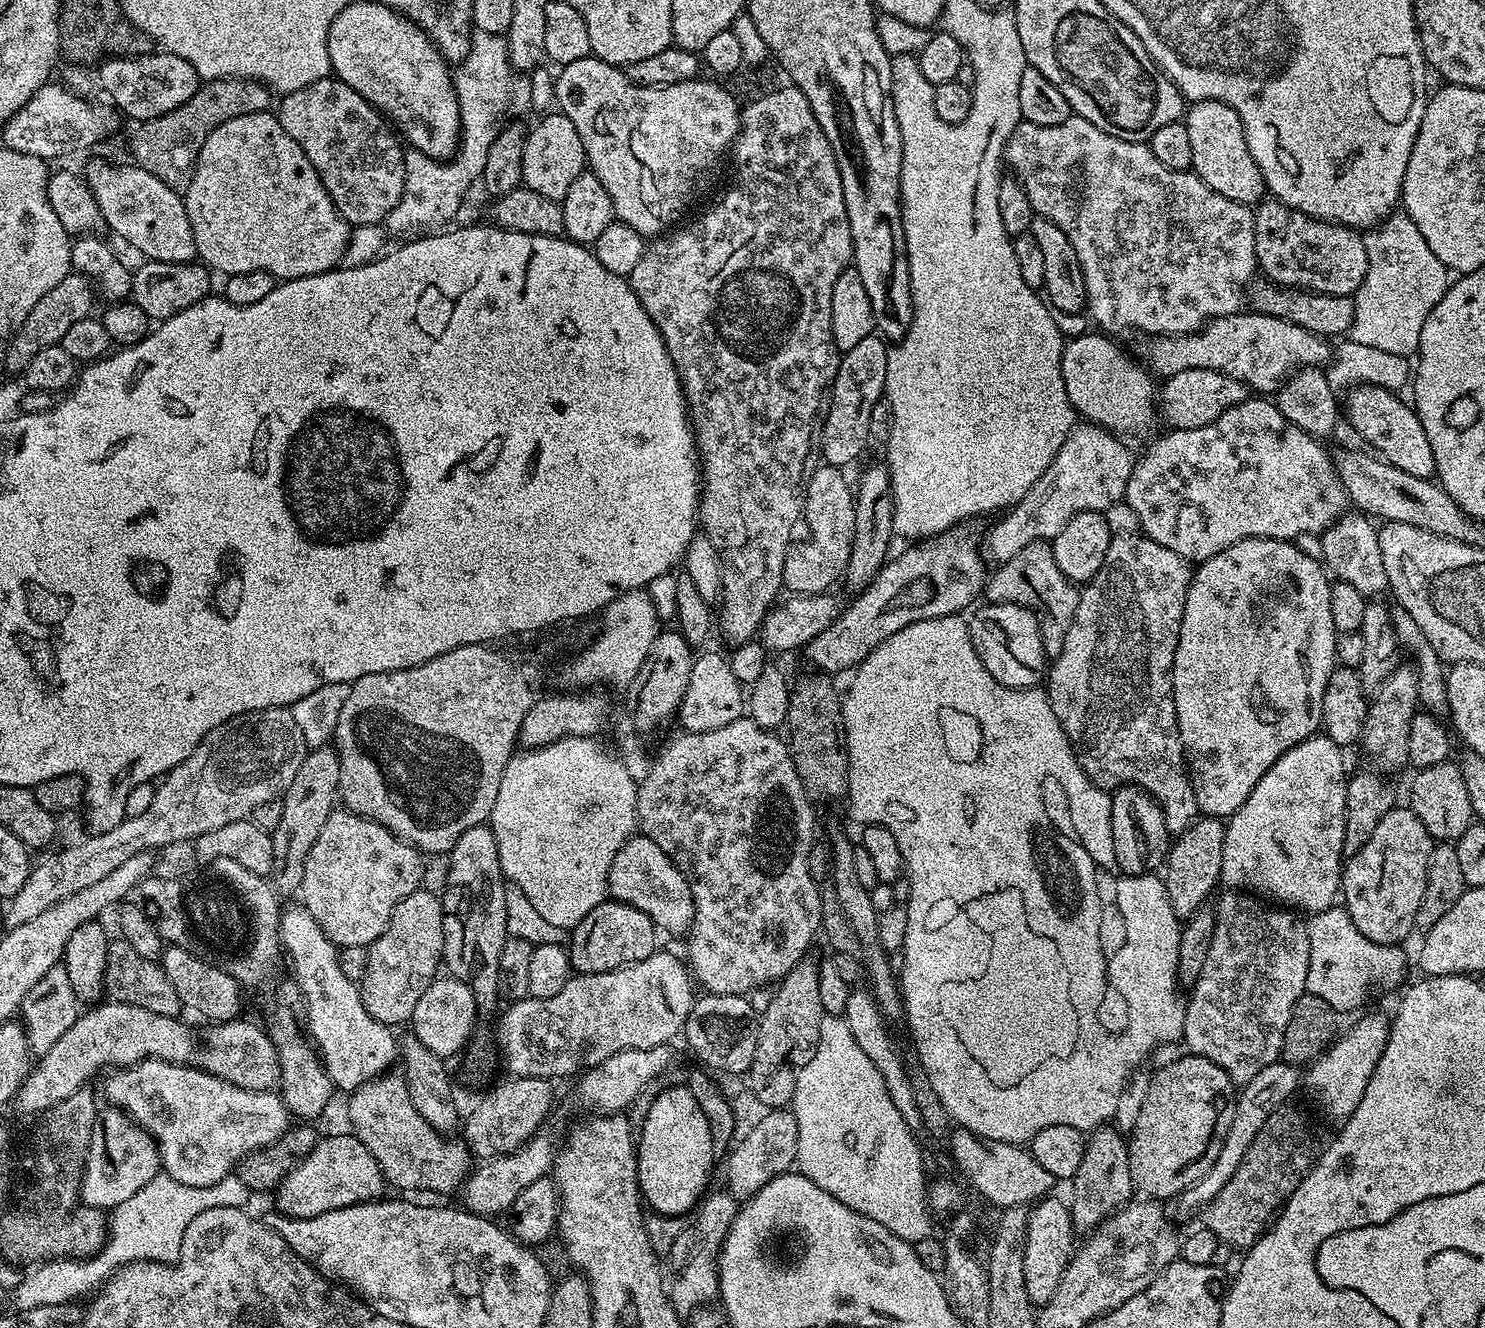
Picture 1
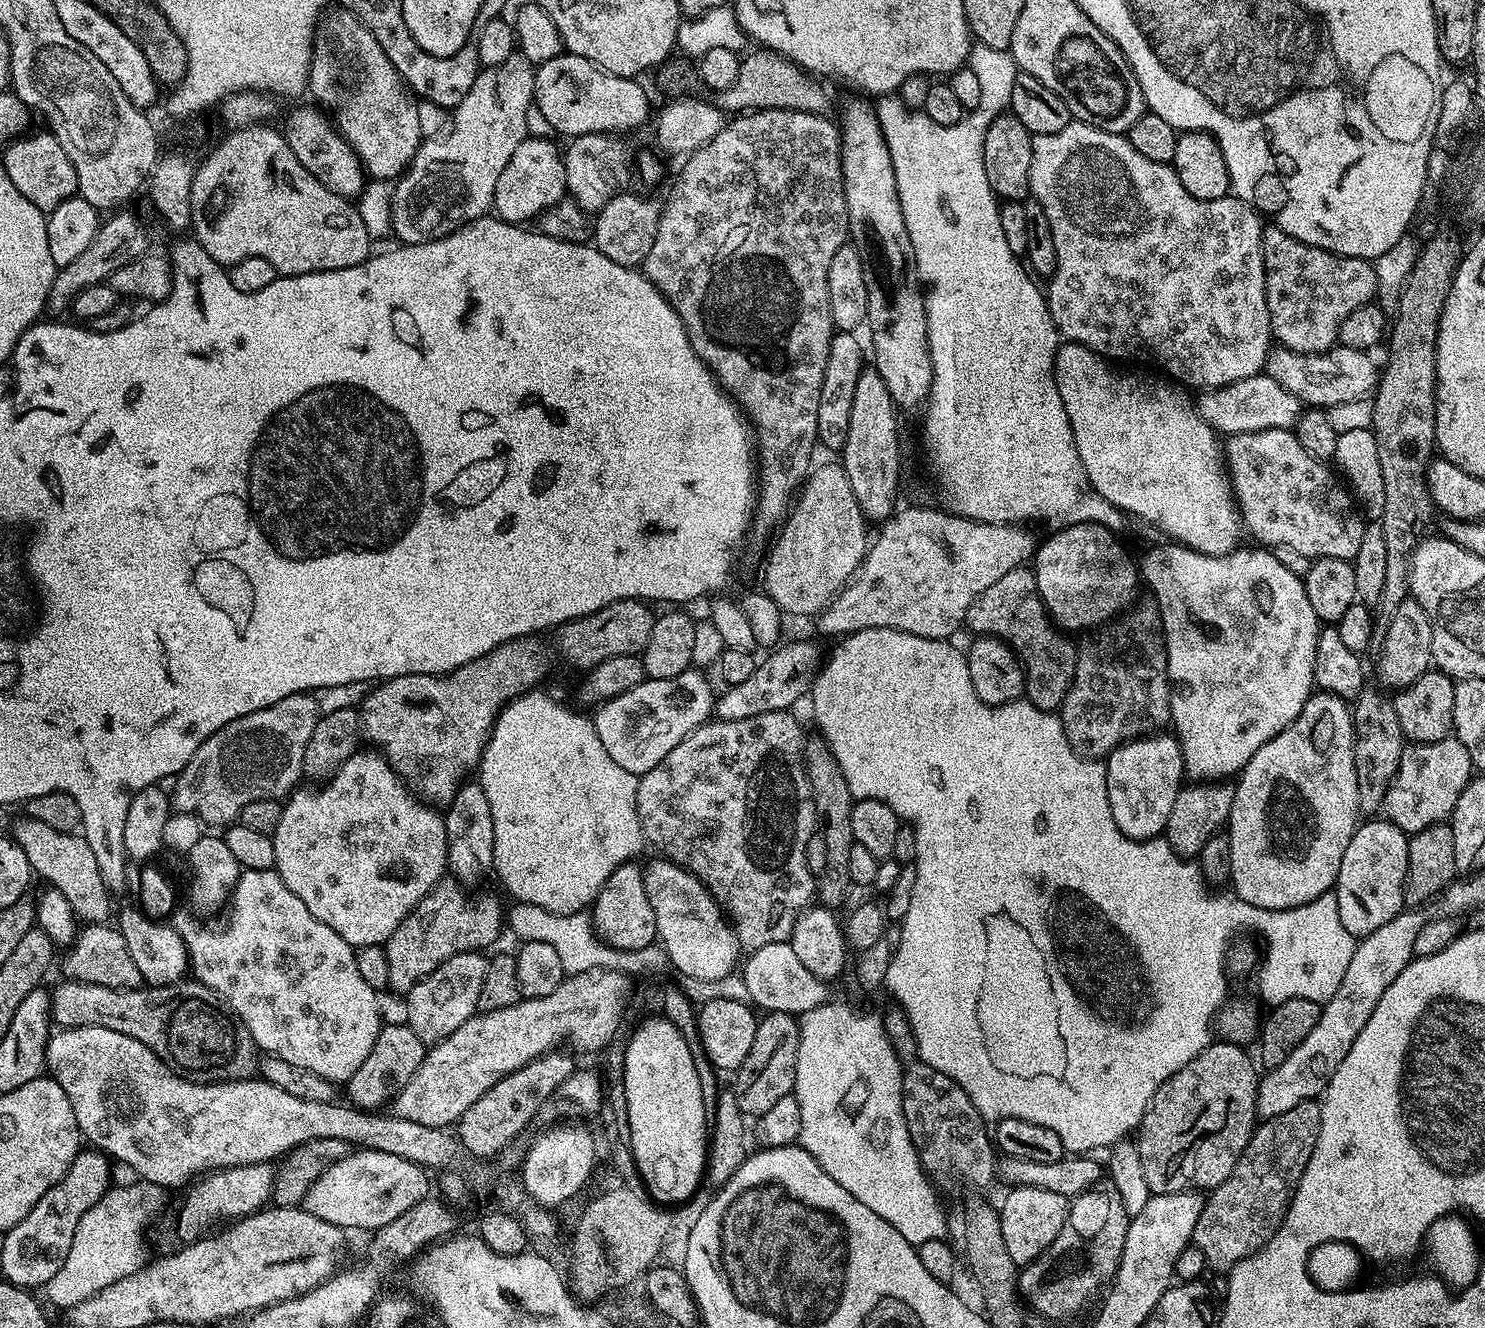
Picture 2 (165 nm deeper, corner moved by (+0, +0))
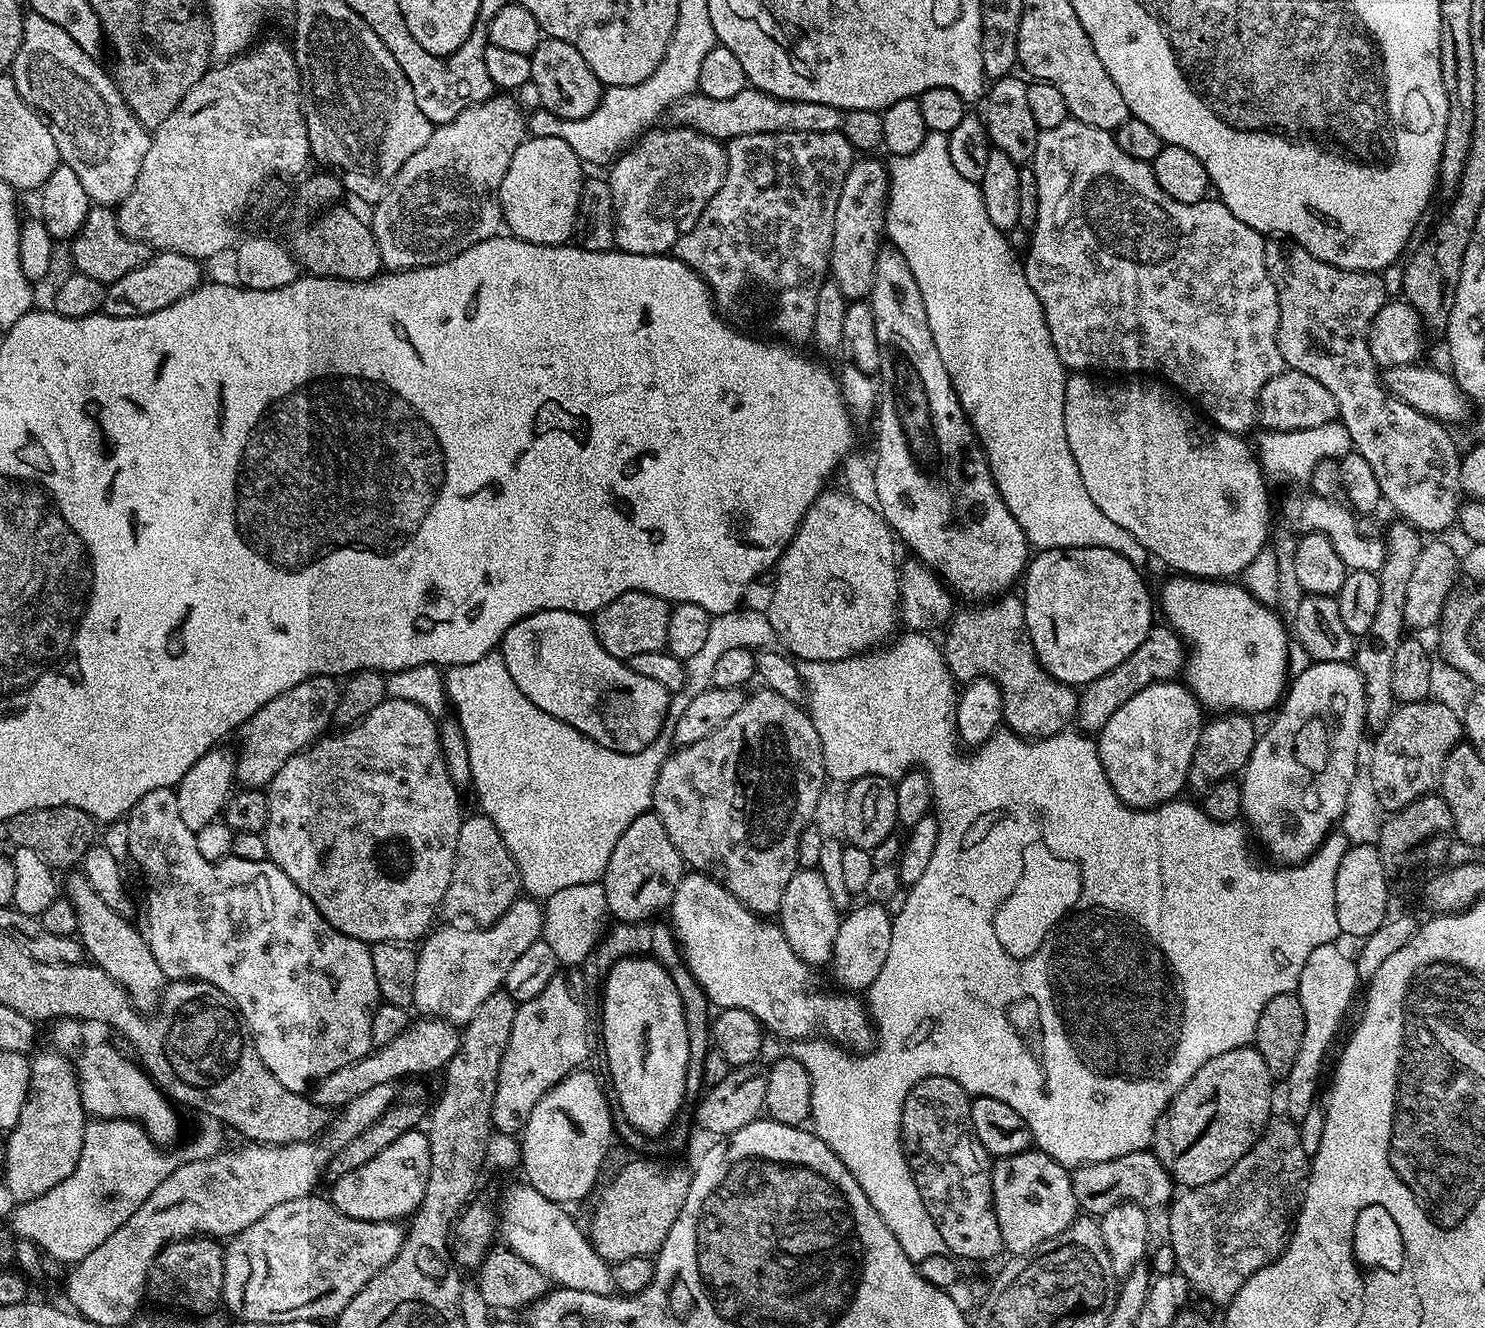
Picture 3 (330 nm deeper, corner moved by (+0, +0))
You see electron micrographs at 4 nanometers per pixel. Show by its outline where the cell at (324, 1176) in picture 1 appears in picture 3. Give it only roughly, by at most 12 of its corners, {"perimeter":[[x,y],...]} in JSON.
{"perimeter":[[402,1134],[331,1185],[342,1214],[400,1222],[426,1194],[430,1142]]}

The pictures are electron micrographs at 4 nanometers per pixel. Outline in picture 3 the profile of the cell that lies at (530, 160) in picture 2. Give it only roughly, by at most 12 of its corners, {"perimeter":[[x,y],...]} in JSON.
{"perimeter":[[529,135],[500,187],[507,231],[567,244],[585,165],[562,138]]}

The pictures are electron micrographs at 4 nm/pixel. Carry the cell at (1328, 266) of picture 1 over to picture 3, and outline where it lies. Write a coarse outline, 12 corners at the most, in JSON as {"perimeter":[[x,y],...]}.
{"perimeter":[[1265,243],[1285,365],[1417,532],[1460,515],[1462,452],[1389,396],[1368,345],[1383,275]]}

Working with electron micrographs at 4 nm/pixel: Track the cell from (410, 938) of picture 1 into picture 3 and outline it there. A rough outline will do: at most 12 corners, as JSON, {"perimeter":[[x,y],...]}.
{"perimeter":[[461,819],[442,912],[487,926],[521,899],[494,822]]}

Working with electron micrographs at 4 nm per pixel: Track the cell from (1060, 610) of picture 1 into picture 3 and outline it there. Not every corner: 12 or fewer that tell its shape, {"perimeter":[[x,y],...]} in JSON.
{"perimeter":[[1024,601],[957,611],[943,633],[957,682],[989,676],[1007,731],[1045,740],[1078,692],[1041,666]]}

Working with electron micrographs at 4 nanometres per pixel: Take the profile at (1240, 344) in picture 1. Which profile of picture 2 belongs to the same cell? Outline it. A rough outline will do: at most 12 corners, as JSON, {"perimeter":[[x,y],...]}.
{"perimeter":[[1276,346],[1266,374],[1301,405],[1331,410],[1375,393],[1378,364],[1343,346]]}

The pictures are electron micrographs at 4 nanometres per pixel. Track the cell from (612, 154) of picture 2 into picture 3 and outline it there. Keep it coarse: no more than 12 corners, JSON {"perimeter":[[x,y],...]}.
{"perimeter":[[751,86],[734,98],[699,94],[675,123],[727,142],[746,134],[830,134],[845,113]]}

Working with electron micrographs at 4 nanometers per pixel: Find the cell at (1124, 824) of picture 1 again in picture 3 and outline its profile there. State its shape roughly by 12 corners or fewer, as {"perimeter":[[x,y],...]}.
{"perimeter":[[1176,680],[1122,702],[1096,740],[1114,794],[1156,808],[1188,784],[1205,723]]}

